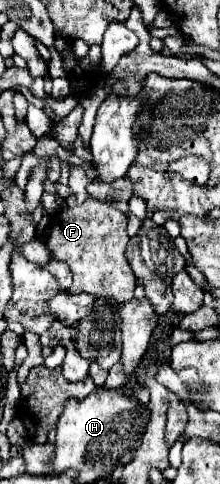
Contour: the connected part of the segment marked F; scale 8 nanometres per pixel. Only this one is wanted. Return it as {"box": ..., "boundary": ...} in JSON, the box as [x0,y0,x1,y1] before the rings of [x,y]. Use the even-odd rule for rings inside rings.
{"box":[46,197,134,303],"boundary":[[[88,197],[80,205],[64,207],[50,215],[50,231],[46,237],[46,247],[56,261],[68,263],[74,281],[68,289],[70,293],[92,293],[100,297],[112,297],[118,303],[134,299],[134,273],[124,255],[128,245],[126,233],[128,219],[124,213],[114,209],[108,201]]]}

